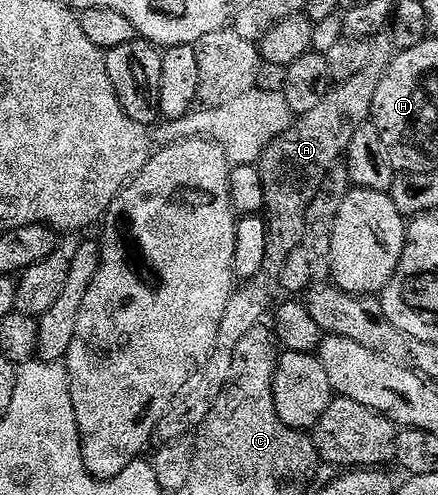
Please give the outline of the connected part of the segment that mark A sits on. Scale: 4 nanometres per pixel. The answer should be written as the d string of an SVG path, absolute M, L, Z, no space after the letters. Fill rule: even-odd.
M389 32L379 33L373 38L373 43L372 59L364 71L352 75L352 79L335 84L324 95L324 99L312 107L312 111L301 114L290 129L284 131L284 135L277 137L262 152L257 167L260 183L264 183L264 216L268 227L268 248L264 251L264 264L260 271L256 271L256 275L252 275L250 281L231 293L224 307L224 315L220 318L220 327L216 331L216 343L212 343L212 355L208 355L206 362L191 375L188 383L176 391L176 399L168 403L164 419L156 423L155 442L189 438L202 421L208 419L208 411L212 411L220 391L228 383L228 375L232 375L232 355L236 355L236 346L244 339L244 335L248 335L248 331L252 331L252 327L263 324L271 310L279 304L284 293L280 274L284 271L288 255L303 248L306 216L308 207L312 207L312 195L316 195L330 168L343 160L348 143L352 143L352 135L356 135L356 127L371 120L376 87L380 87L380 79L384 79L388 67L395 59L394 40L390 38Z

